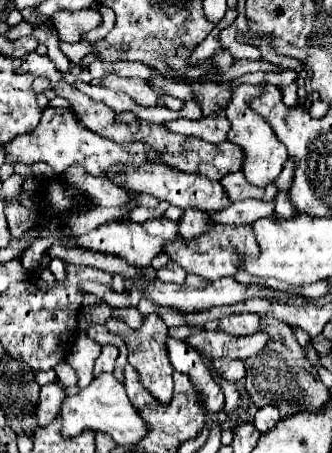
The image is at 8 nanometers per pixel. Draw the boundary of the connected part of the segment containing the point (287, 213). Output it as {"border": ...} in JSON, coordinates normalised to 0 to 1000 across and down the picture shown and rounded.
{"border":[[[849,426],[831,435],[831,475],[849,479],[849,483],[886,483],[898,475],[898,466],[880,453],[880,444]]]}

